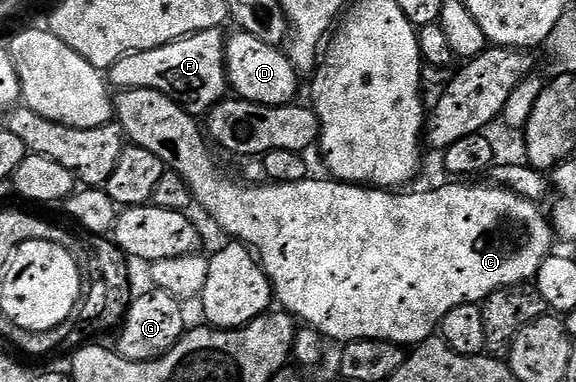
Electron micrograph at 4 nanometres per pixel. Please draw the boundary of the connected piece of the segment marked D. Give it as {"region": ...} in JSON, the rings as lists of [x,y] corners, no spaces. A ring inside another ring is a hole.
{"region":[[[240,30],[234,31],[234,36],[230,35],[225,42],[225,75],[227,77],[227,84],[230,89],[233,88],[238,97],[243,100],[250,100],[251,102],[259,102],[260,104],[288,104],[290,101],[294,99],[293,96],[297,92],[297,79],[299,79],[299,73],[297,71],[297,67],[289,61],[288,55],[278,45],[276,44],[268,44],[267,42],[263,42],[259,37],[255,34],[247,34],[246,32],[242,32]]]}

